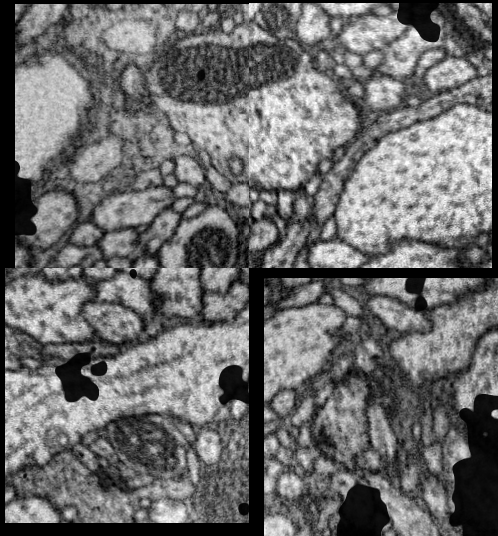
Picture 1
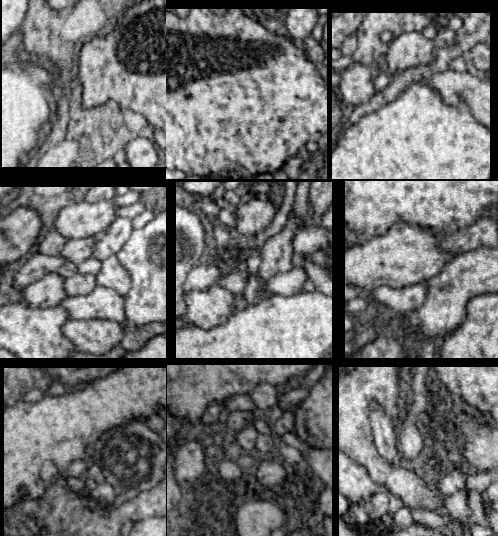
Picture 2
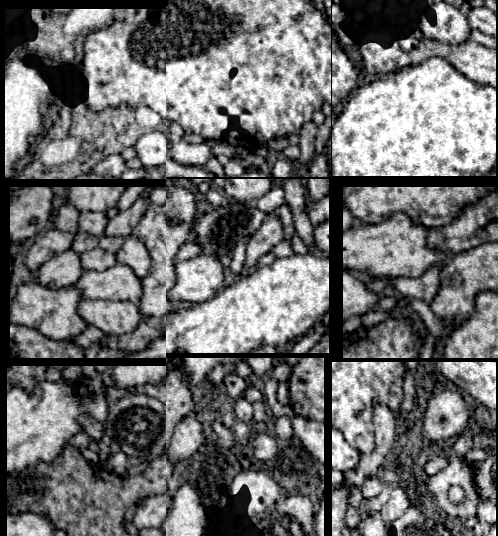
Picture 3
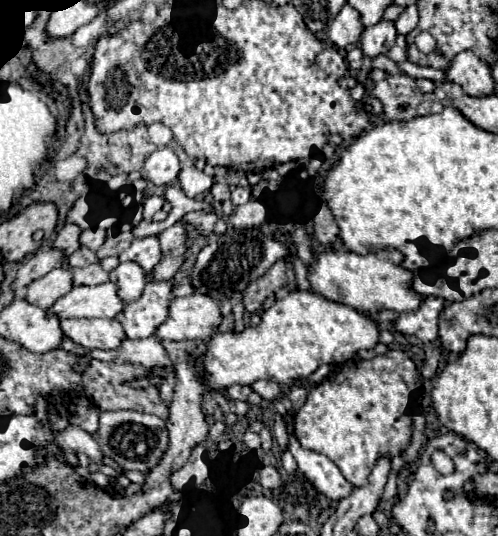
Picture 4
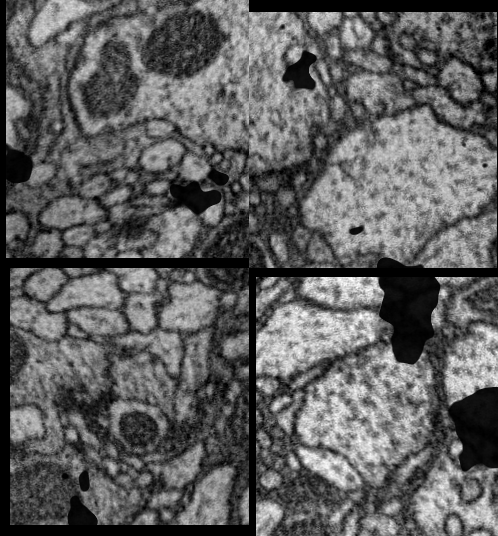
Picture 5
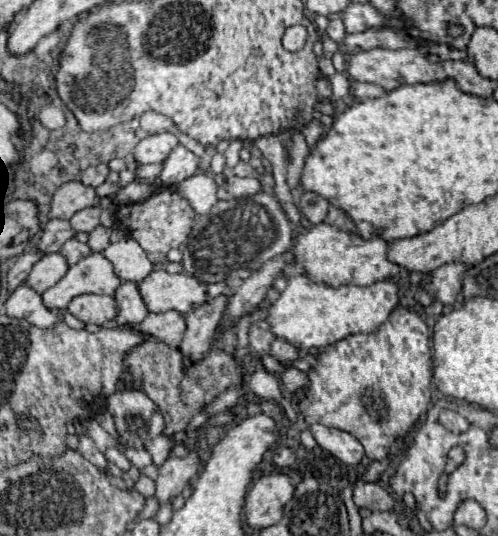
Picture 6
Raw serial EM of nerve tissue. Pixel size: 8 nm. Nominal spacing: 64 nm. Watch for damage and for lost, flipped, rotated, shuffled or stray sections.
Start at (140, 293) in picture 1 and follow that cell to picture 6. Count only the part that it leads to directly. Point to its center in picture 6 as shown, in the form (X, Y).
(91, 274)

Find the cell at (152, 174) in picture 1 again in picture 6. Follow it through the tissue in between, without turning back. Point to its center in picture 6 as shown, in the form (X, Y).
(94, 176)

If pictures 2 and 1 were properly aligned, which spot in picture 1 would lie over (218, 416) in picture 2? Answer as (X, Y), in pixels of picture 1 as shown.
(231, 410)

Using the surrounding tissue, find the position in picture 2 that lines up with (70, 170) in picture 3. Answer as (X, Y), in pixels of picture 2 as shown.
(56, 201)

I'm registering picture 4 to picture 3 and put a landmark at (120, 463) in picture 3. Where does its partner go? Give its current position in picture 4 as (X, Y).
(117, 480)

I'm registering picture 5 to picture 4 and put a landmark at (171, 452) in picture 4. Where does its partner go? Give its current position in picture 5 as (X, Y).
(173, 445)

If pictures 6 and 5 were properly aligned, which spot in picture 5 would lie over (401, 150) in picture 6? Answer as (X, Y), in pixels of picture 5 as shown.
(379, 181)

